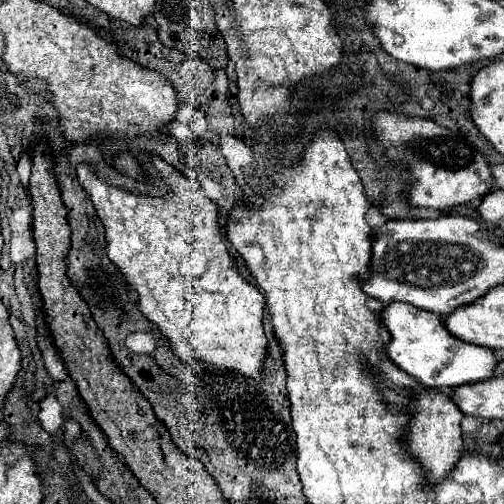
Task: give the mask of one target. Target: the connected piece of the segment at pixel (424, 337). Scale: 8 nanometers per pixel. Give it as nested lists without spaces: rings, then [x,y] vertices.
[[[393,301],[383,307],[381,323],[389,331],[391,339],[385,343],[387,357],[423,387],[443,389],[443,387],[457,387],[465,383],[475,383],[479,379],[487,379],[493,375],[497,359],[491,349],[469,345],[455,339],[443,325],[439,315],[431,311],[417,309],[409,303]]]

